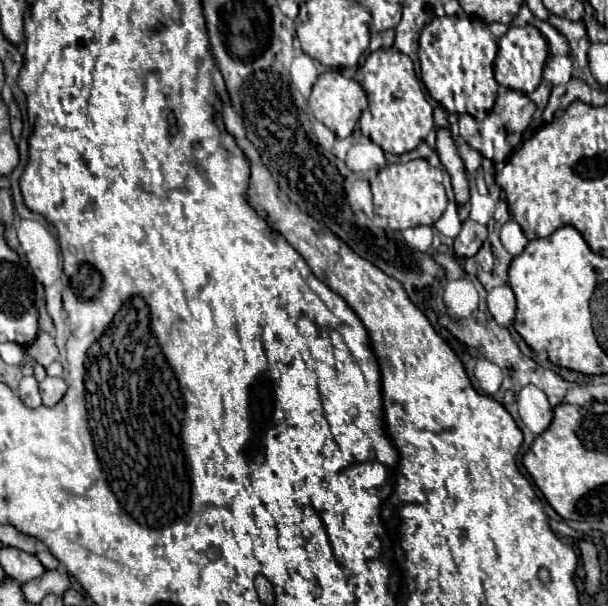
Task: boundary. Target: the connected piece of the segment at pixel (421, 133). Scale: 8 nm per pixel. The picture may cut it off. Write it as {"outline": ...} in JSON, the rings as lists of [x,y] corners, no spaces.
{"outline":[[[395,47],[377,49],[365,59],[355,79],[365,89],[367,99],[369,99],[369,109],[373,113],[371,139],[384,152],[401,155],[415,149],[421,141],[425,141],[429,131],[435,127],[433,109],[425,99],[421,81],[417,79],[409,57],[405,57]]]}

